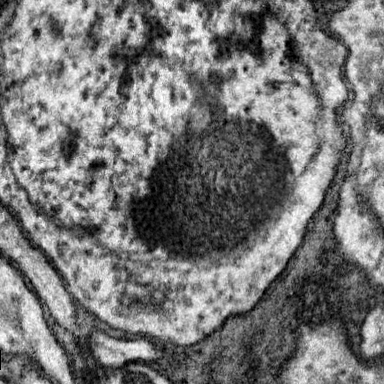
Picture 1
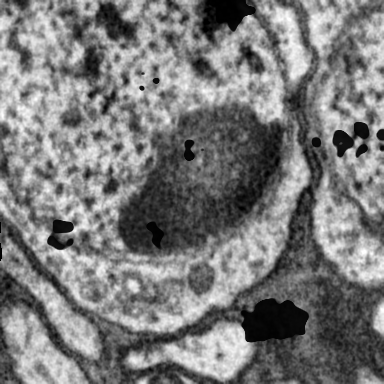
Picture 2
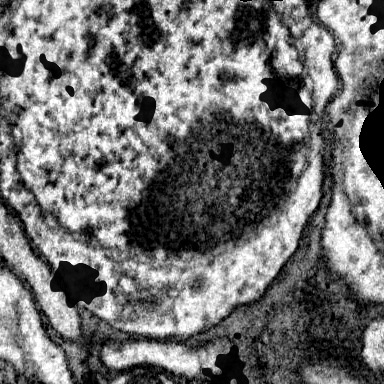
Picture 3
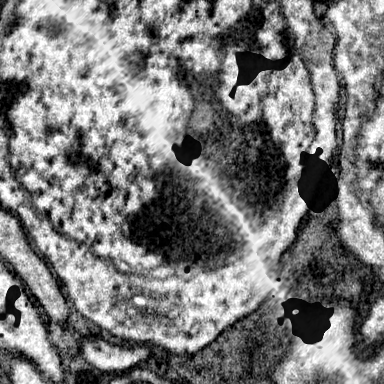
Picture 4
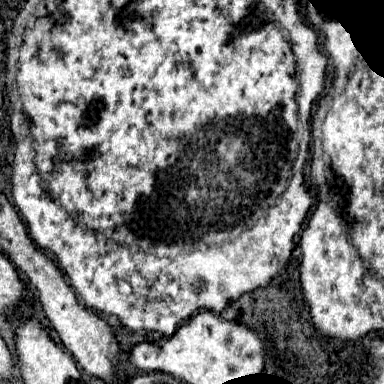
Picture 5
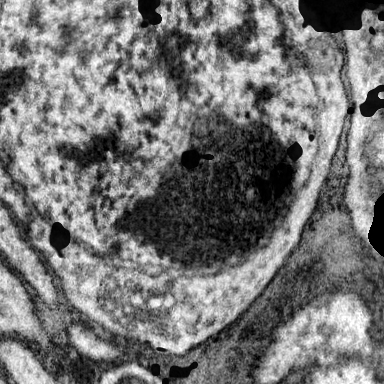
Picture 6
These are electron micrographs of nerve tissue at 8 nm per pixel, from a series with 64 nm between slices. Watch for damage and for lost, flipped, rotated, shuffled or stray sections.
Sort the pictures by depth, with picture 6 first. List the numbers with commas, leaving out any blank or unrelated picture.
6, 4, 1, 3, 2, 5

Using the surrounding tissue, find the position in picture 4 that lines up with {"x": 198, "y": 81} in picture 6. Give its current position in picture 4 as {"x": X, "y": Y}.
{"x": 197, "y": 76}

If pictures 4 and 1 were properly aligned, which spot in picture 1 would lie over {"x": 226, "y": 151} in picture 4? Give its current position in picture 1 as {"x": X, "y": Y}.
{"x": 223, "y": 153}

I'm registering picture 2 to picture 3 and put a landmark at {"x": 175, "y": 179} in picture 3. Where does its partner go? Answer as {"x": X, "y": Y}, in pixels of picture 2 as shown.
{"x": 165, "y": 177}

